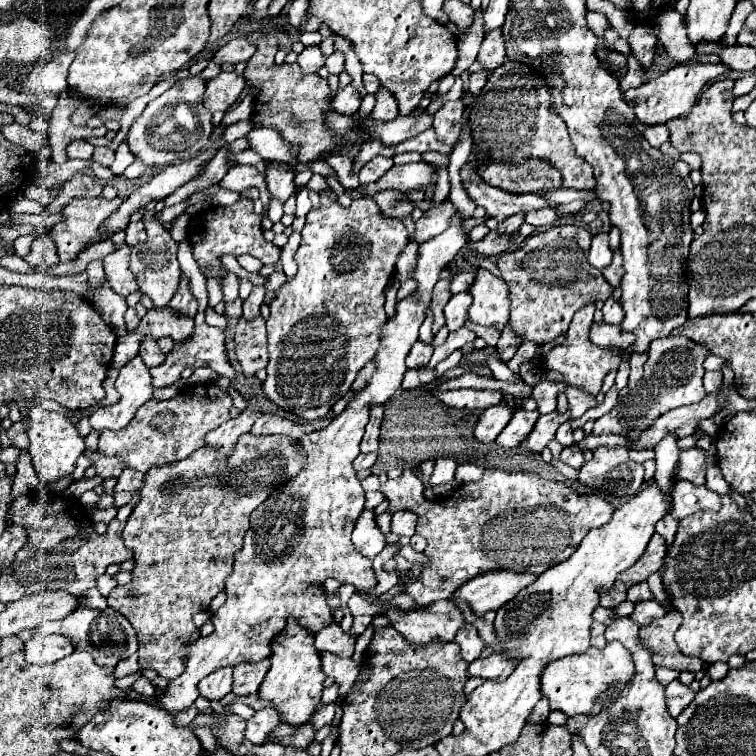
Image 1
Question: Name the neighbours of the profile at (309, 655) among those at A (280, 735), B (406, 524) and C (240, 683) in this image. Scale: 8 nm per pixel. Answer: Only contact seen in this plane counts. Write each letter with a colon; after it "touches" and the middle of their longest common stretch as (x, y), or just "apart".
A: touches (296, 725)
B: apart
C: touches (264, 675)

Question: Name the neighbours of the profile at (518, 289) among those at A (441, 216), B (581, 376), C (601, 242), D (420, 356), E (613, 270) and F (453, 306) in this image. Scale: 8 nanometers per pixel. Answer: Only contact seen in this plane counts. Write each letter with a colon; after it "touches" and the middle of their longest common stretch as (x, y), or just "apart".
A: apart
B: touches (575, 312)
C: touches (588, 255)
D: apart
E: touches (606, 279)
F: apart

